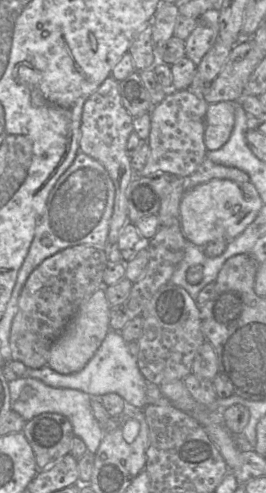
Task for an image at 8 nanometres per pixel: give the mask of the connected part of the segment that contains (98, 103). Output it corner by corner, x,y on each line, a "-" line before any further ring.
107,77
99,88
85,101
80,125
80,152
100,162
107,170
115,187
113,214
110,220
108,246
117,243
122,228
127,224
127,188
134,178
131,158
126,153
126,145
133,132
133,117
121,103
119,82

